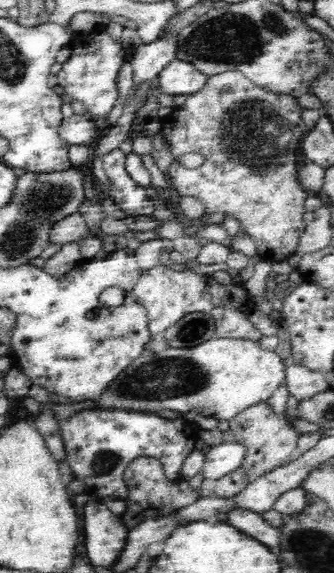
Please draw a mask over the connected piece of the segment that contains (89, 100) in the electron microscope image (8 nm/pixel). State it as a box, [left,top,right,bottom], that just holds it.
[57,26,133,119]

